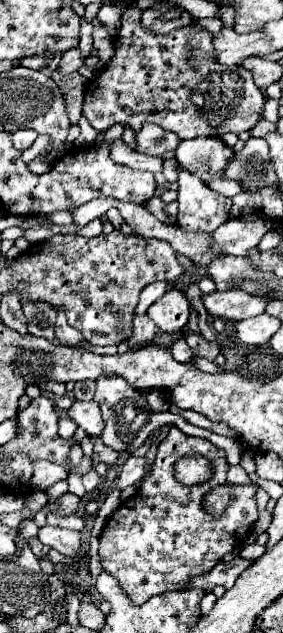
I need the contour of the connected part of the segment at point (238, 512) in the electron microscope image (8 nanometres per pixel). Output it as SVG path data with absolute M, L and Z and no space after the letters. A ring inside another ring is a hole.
M176 426L170 428L168 436L160 442L156 460L150 466L146 478L142 480L138 492L130 498L124 500L118 510L112 514L108 520L104 532L100 534L100 556L102 556L102 568L118 578L120 588L132 598L134 604L146 602L154 594L162 594L166 590L186 590L188 588L188 578L204 574L214 568L228 552L245 544L246 538L252 534L252 529L259 519L256 503L255 484L233 485L231 501L226 511L220 517L208 516L202 512L202 496L220 484L226 483L228 472L228 462L224 450L216 448L212 442L204 438L194 438L186 436L180 432ZM190 454L200 454L206 456L212 462L212 478L206 484L200 486L184 486L182 482L176 482L174 478L174 464L178 458L190 456Z

